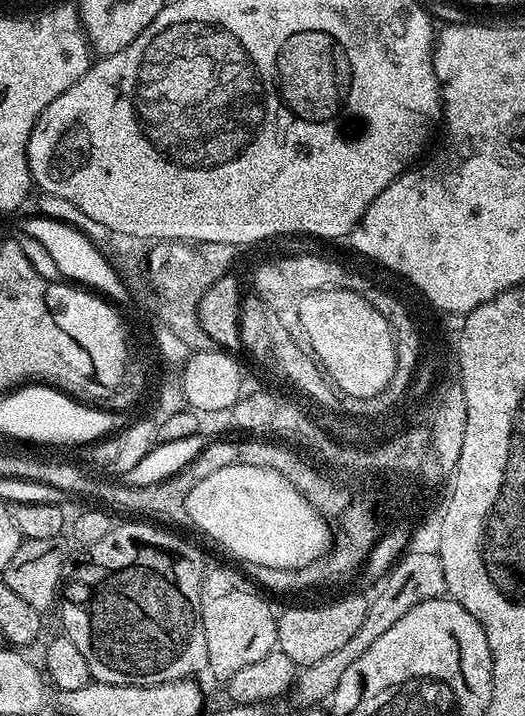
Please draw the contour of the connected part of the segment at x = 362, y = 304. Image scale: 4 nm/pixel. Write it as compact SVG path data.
M352 288L311 292L301 298L298 318L300 332L308 339L306 344L312 356L345 397L371 401L379 395L382 378L390 374L390 341L378 310L364 294Z

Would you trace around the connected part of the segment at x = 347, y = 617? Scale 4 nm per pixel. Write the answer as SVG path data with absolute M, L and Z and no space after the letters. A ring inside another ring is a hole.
M350 594L322 606L302 606L290 608L277 617L277 649L282 651L298 668L314 665L321 658L346 646L347 640L354 638L354 633L364 623L368 613L366 596Z

